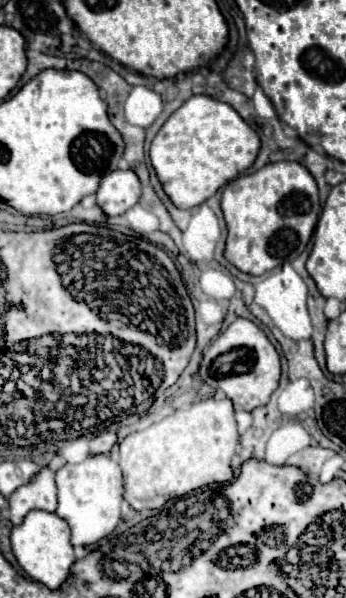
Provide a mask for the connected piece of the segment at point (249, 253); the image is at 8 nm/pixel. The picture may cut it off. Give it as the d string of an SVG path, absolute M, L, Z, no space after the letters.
M298 162L266 164L254 174L242 174L222 192L222 212L228 226L226 258L246 274L264 274L300 256L318 222L320 202L314 176Z

